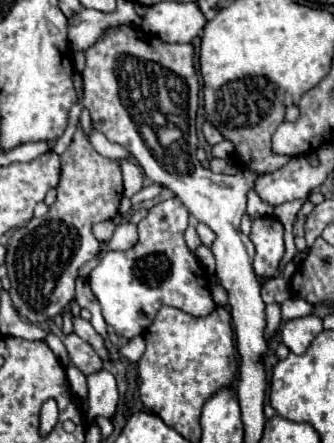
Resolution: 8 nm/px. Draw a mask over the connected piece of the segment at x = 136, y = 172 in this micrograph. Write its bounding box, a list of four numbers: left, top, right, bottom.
[119,160,143,198]

